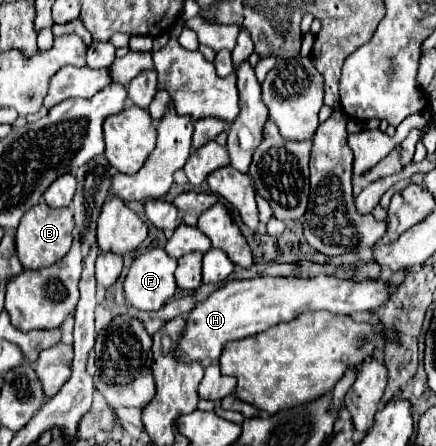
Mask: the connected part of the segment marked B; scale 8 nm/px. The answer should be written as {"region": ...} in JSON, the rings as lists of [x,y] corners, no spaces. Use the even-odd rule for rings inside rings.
{"region":[[[40,201],[34,209],[30,209],[22,217],[16,231],[16,253],[24,269],[42,269],[60,261],[72,245],[72,229],[74,229],[74,219],[68,207],[52,209],[44,201]]]}

